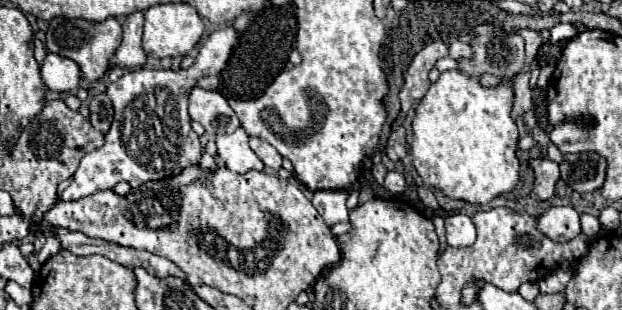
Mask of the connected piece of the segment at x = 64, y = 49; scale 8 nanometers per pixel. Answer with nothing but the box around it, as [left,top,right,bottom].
[47,18,121,82]

